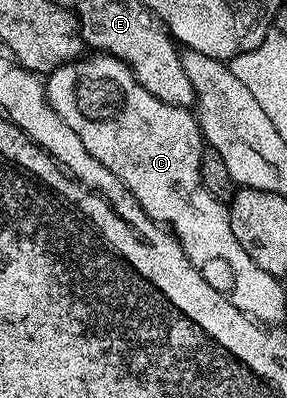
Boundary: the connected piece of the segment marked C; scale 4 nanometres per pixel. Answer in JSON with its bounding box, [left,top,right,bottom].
[44,53,256,278]

